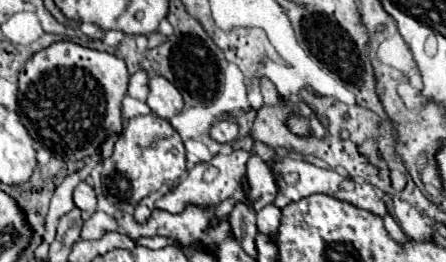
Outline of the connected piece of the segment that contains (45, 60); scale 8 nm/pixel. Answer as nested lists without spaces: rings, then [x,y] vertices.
[[[61,40],[35,52],[19,74],[17,114],[43,148],[63,160],[91,156],[109,134],[121,132],[121,100],[127,94],[129,72],[123,60]]]

